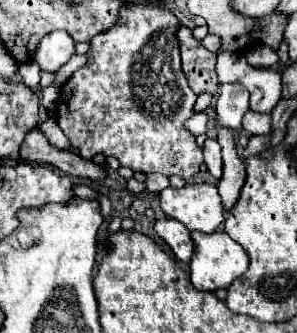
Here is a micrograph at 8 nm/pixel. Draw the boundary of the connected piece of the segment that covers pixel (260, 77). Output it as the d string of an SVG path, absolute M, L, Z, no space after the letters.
M220 53L216 73L220 84L242 83L250 91L250 109L256 113L272 113L280 101L280 73L276 69L256 69L248 65L242 53Z

